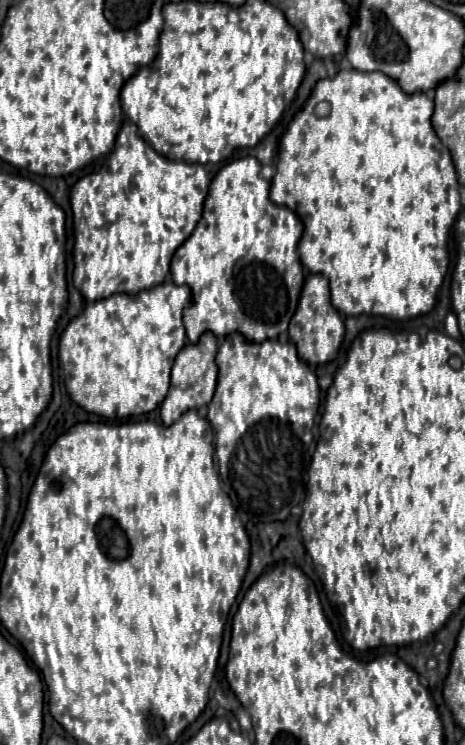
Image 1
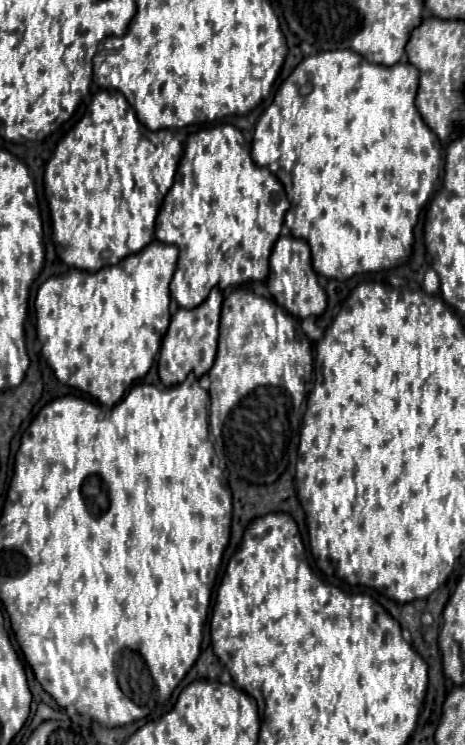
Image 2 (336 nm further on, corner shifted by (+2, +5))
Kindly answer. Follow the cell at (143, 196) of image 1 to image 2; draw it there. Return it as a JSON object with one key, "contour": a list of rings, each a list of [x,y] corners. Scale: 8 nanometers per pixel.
{"contour":[[[98,90],[84,106],[82,118],[60,138],[44,170],[44,198],[50,206],[58,256],[70,268],[94,272],[120,262],[126,254],[136,254],[146,242],[152,242],[154,220],[164,196],[174,184],[180,158],[182,144],[172,130],[146,130],[146,126],[138,122],[134,108],[122,98],[122,92]]]}

